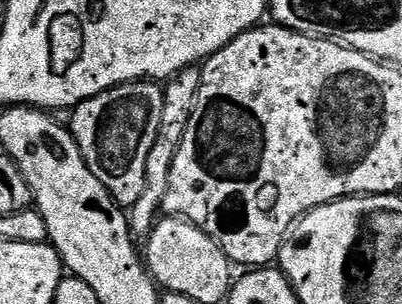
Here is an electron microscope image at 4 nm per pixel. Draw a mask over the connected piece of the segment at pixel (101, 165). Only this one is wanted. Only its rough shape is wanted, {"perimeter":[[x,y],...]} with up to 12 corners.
{"perimeter":[[161,83],[117,84],[69,113],[117,204],[144,194]]}

